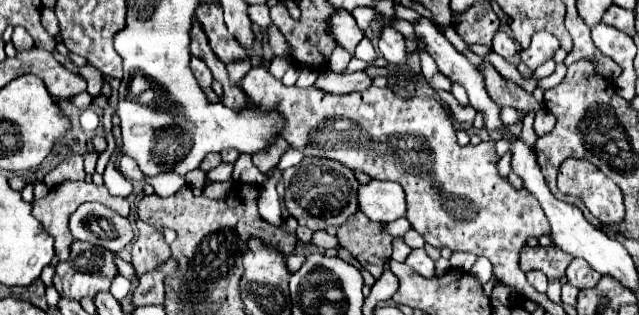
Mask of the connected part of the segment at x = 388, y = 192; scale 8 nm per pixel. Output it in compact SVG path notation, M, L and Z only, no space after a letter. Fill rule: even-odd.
M370 180L358 188L358 208L374 222L392 222L406 214L404 190L396 182Z

